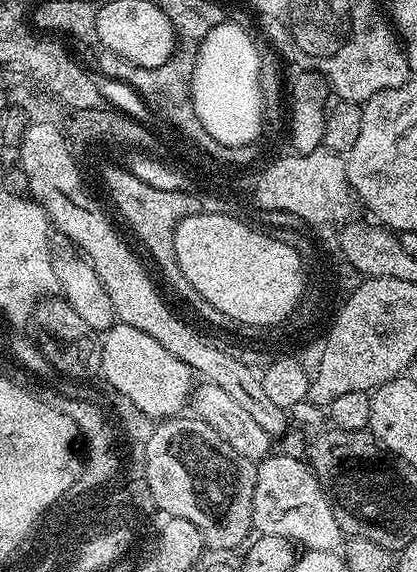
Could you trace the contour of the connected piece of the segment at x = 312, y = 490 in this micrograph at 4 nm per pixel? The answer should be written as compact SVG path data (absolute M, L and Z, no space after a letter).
M273 452L262 462L256 463L256 468L253 530L258 535L283 536L305 550L336 551L342 545L343 531L339 520L335 520L329 497L312 469L302 459Z

